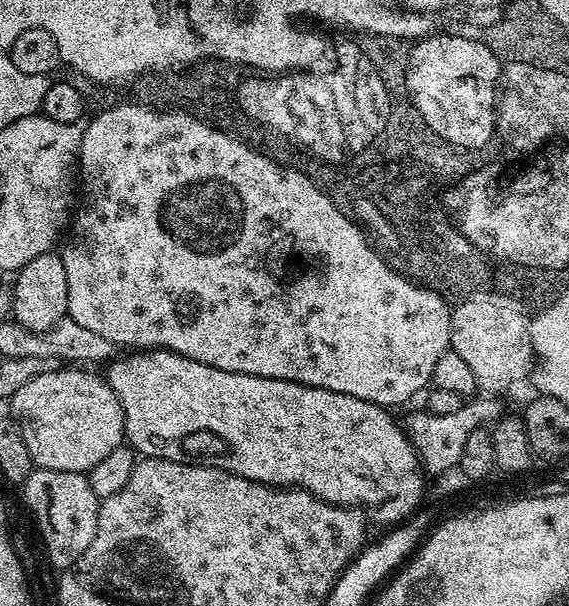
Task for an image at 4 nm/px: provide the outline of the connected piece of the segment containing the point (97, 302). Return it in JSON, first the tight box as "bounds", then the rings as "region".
{"bounds":[60,103,452,407],"region":[[[118,103],[110,108],[114,109],[104,110],[82,130],[80,200],[65,238],[66,246],[60,249],[64,271],[68,275],[69,320],[80,323],[80,327],[88,327],[88,331],[96,335],[104,335],[104,339],[116,347],[131,345],[129,348],[134,351],[166,349],[220,371],[295,381],[352,395],[383,407],[402,405],[426,384],[431,384],[440,355],[450,349],[452,309],[449,304],[446,306],[447,298],[403,277],[387,264],[379,250],[364,236],[363,230],[340,212],[305,173],[294,167],[283,168],[253,145],[213,129],[187,113],[159,111],[137,103]]]}

